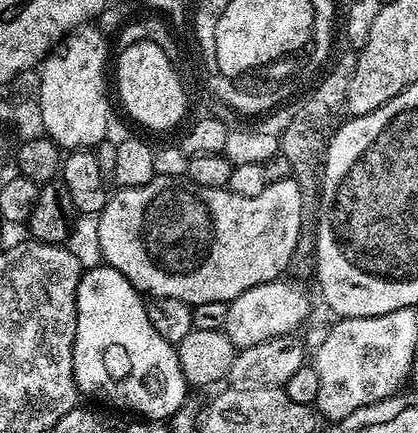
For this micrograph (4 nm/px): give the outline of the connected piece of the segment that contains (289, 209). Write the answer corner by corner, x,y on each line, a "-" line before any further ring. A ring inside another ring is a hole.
156,176
152,182
144,182
144,186
135,188
118,188
117,191
107,199
104,210
98,213
100,250
102,259
111,268
115,268
124,278
138,289
139,293
147,297
167,296
168,298
180,298
188,302
191,306
200,302
220,302
235,300
244,290
252,290
252,286
257,284
267,284
273,280
279,279
290,266
292,259
292,250
296,250
296,238
300,234
300,222
302,221
302,195
298,189
298,183
292,178
278,180
267,183
256,198
244,198
240,194
231,192
229,188
209,188
208,186
196,186
192,181
176,176

